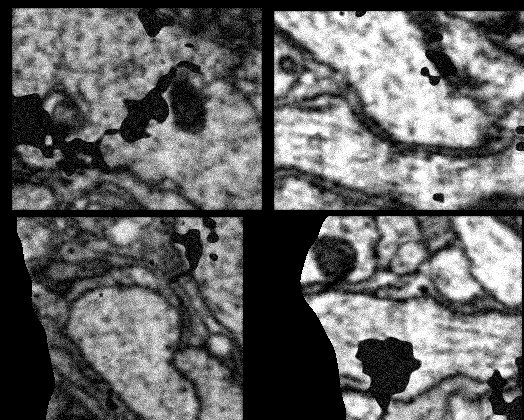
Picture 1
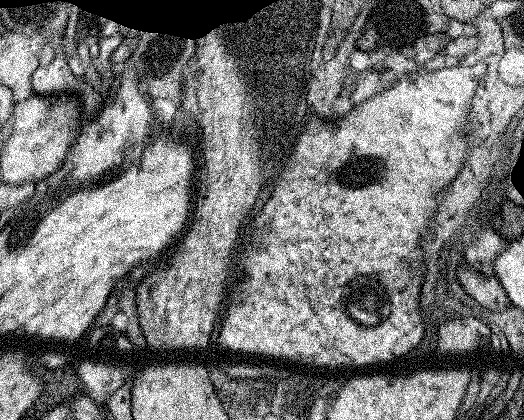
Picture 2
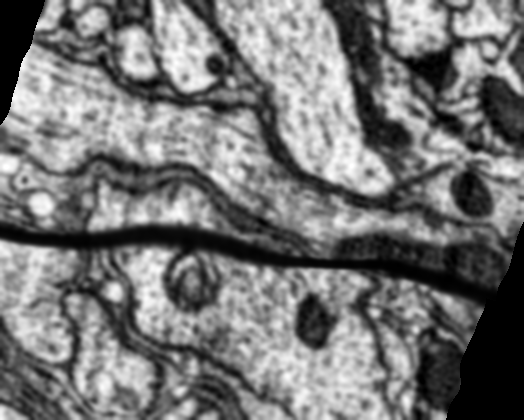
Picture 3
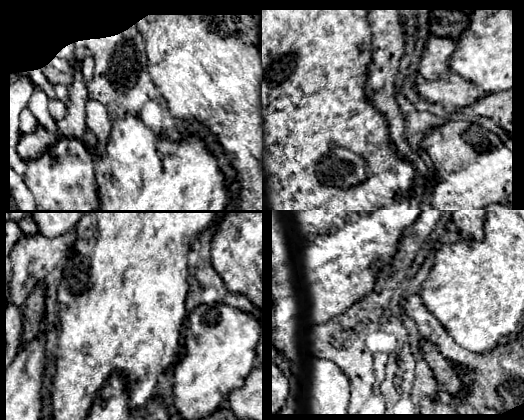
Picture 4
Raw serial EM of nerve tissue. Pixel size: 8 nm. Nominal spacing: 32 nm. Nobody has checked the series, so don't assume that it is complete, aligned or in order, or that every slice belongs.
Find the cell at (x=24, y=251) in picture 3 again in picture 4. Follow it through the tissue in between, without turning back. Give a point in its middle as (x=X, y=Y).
(x=482, y=290)

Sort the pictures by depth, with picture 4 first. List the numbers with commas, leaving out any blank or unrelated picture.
4, 2, 1, 3

